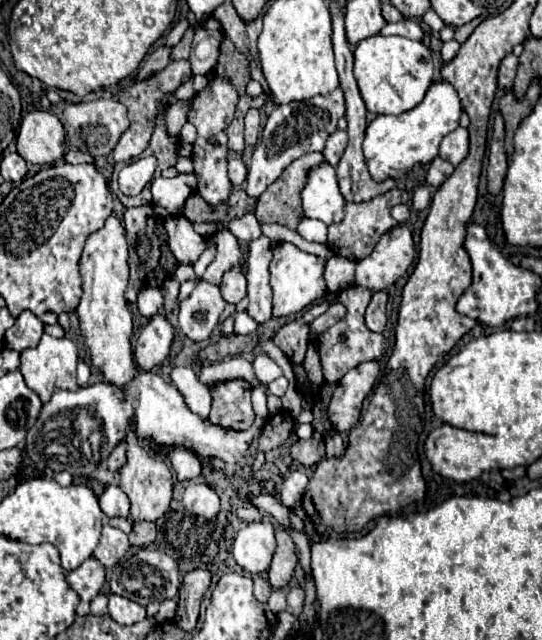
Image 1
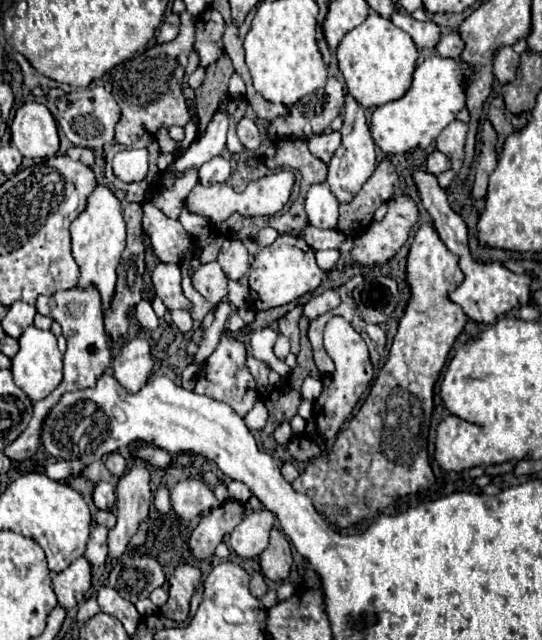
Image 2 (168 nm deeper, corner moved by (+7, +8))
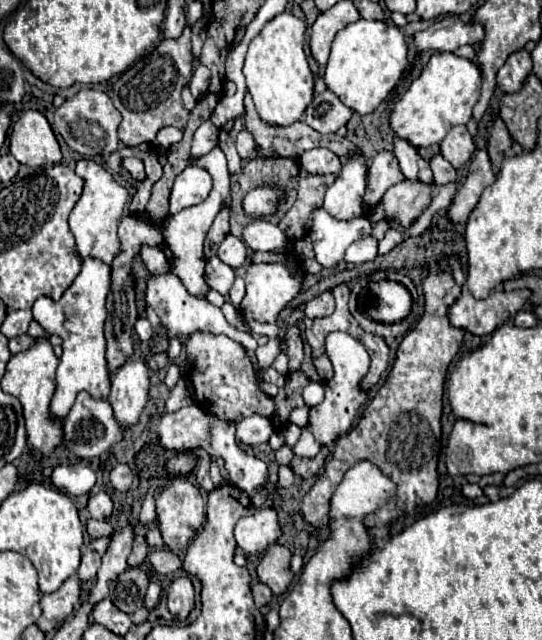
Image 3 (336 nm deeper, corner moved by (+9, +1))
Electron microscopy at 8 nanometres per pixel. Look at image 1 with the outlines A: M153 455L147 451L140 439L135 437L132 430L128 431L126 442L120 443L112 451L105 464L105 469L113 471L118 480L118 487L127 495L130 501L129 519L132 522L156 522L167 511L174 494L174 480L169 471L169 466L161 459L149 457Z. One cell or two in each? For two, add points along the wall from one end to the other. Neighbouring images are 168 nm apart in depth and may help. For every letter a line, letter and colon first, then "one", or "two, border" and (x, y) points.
A: two, border (126, 442), (126, 460), (116, 473)

